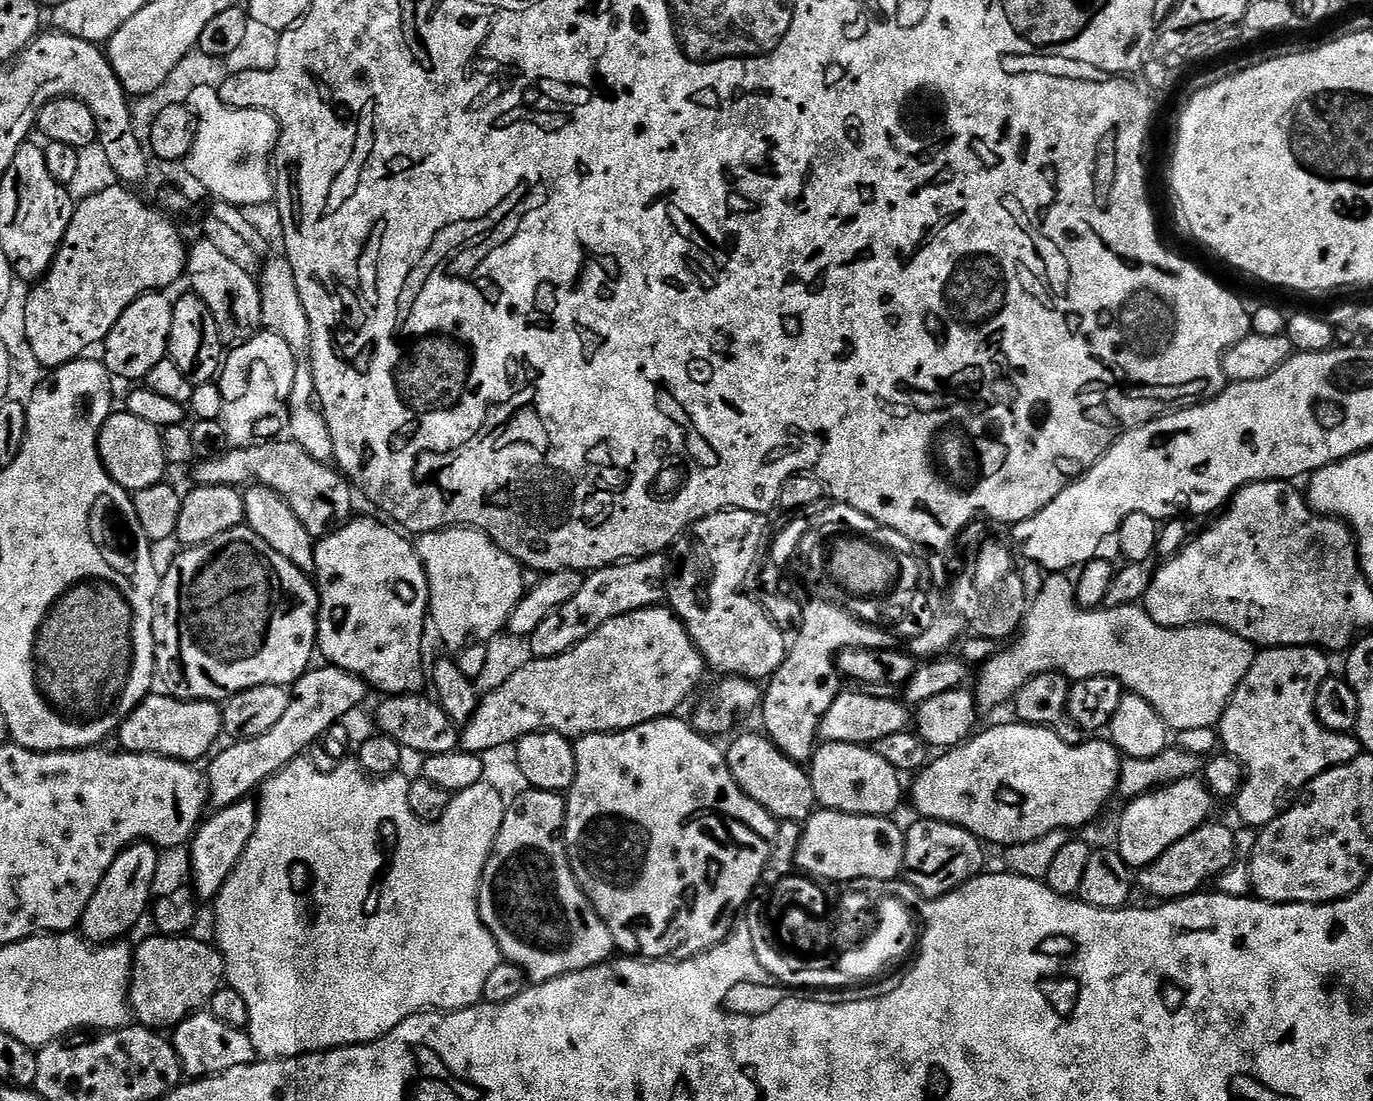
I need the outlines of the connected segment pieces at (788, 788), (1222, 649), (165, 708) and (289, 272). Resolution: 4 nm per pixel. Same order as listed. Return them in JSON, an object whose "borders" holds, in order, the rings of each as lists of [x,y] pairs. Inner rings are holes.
{"borders":[[[[757,732],[742,733],[726,748],[728,769],[734,782],[738,782],[740,789],[750,798],[754,798],[758,806],[775,816],[777,821],[807,821],[818,808],[811,775],[803,763],[782,754],[782,750],[778,750],[778,746],[774,746],[767,735]]],[[[1054,572],[1044,577],[1044,585],[1042,590],[1037,594],[1036,600],[1031,601],[1030,607],[1027,609],[1027,615],[1022,623],[1022,631],[1019,633],[1017,644],[1012,644],[1008,649],[997,651],[995,655],[989,657],[983,662],[979,669],[980,677],[976,680],[976,688],[974,687],[974,700],[977,705],[980,704],[984,708],[996,708],[999,704],[1004,704],[1015,697],[1016,691],[1026,682],[1030,682],[1030,678],[1034,678],[1038,674],[1046,674],[1047,672],[1063,672],[1069,681],[1075,682],[1082,678],[1098,678],[1099,676],[1113,676],[1115,680],[1119,680],[1120,684],[1131,695],[1138,698],[1146,698],[1146,702],[1150,702],[1150,706],[1154,706],[1154,710],[1158,710],[1160,717],[1168,723],[1169,729],[1173,733],[1176,732],[1200,732],[1203,728],[1215,729],[1219,725],[1222,714],[1226,710],[1226,706],[1230,702],[1230,698],[1238,690],[1238,686],[1246,678],[1246,674],[1251,670],[1252,663],[1256,661],[1258,652],[1253,644],[1246,638],[1242,638],[1238,634],[1228,632],[1224,628],[1217,628],[1214,624],[1194,624],[1190,628],[1163,628],[1161,624],[1156,624],[1144,611],[1143,607],[1135,604],[1127,604],[1126,606],[1118,606],[1117,608],[1108,608],[1107,610],[1085,610],[1076,603],[1076,585],[1063,572]]],[[[167,694],[156,695],[147,696],[121,722],[119,747],[126,752],[145,752],[154,758],[164,756],[167,760],[203,761],[217,747],[216,739],[221,739],[224,731],[221,705],[210,700],[180,700]]],[[[287,258],[269,259],[261,272],[258,272],[260,297],[262,298],[262,325],[267,331],[281,335],[294,352],[297,369],[294,373],[294,384],[286,397],[288,412],[292,417],[288,420],[288,432],[292,443],[302,446],[314,462],[332,464],[335,461],[334,438],[330,438],[330,426],[326,426],[323,412],[314,407],[316,387],[312,373],[312,358],[308,355],[310,342],[310,318],[306,318],[306,310],[302,306],[302,298],[298,298],[298,286],[294,282],[294,270]]]]}

